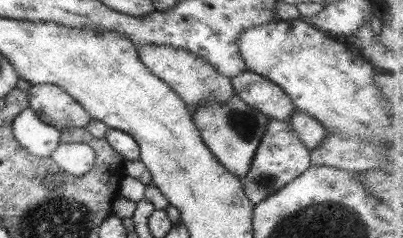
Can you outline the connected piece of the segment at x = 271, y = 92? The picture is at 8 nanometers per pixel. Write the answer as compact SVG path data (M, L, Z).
M244 70L229 81L240 100L270 120L289 121L295 111L294 104L284 91L261 75Z

